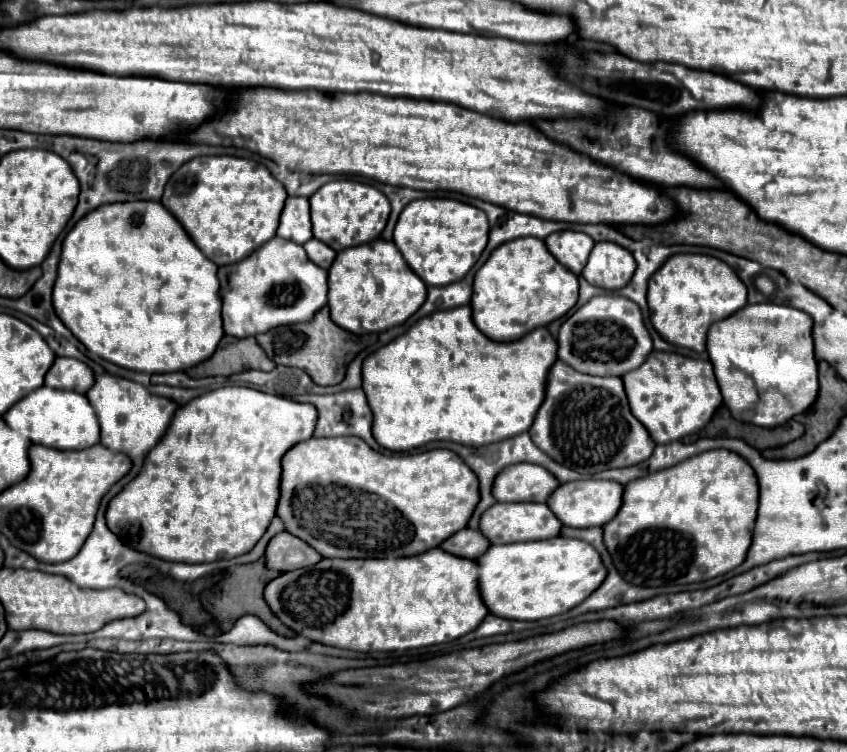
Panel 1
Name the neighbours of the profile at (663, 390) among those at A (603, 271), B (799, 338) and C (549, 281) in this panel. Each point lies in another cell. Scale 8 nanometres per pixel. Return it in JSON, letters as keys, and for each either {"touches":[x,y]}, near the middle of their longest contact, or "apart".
{"A":"apart","B":{"touches":[716,381]},"C":"apart"}

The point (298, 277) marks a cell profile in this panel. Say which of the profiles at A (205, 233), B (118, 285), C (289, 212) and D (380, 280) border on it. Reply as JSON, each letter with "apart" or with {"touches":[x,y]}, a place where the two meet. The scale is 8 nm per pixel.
{"A":{"touches":[249,255]},"B":{"touches":[219,283]},"C":{"touches":[288,240]},"D":{"touches":[327,288]}}

